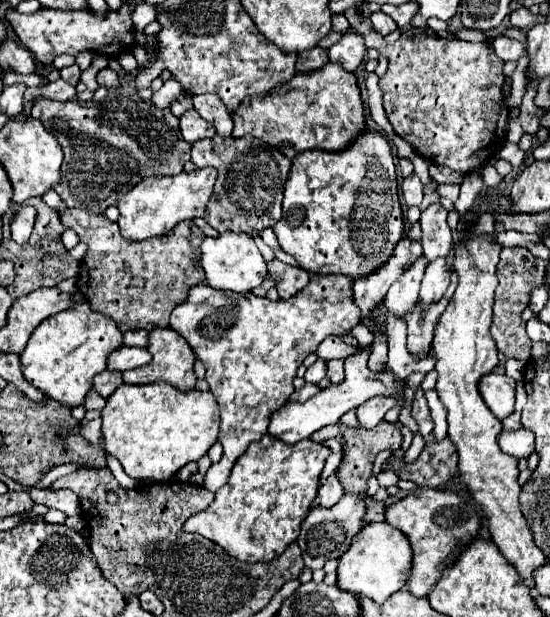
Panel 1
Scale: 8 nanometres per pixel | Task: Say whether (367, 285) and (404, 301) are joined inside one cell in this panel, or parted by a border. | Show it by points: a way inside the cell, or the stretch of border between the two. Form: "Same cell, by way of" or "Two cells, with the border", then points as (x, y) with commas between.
Two cells, with the border (383, 303), (390, 286), (398, 281), (403, 271), (415, 259), (423, 255)

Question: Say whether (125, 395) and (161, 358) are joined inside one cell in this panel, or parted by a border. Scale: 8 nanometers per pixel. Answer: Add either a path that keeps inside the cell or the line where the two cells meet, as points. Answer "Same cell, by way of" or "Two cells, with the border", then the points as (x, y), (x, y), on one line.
Two cells, with the border (123, 383), (143, 386), (144, 384), (166, 381), (182, 392), (195, 389)

